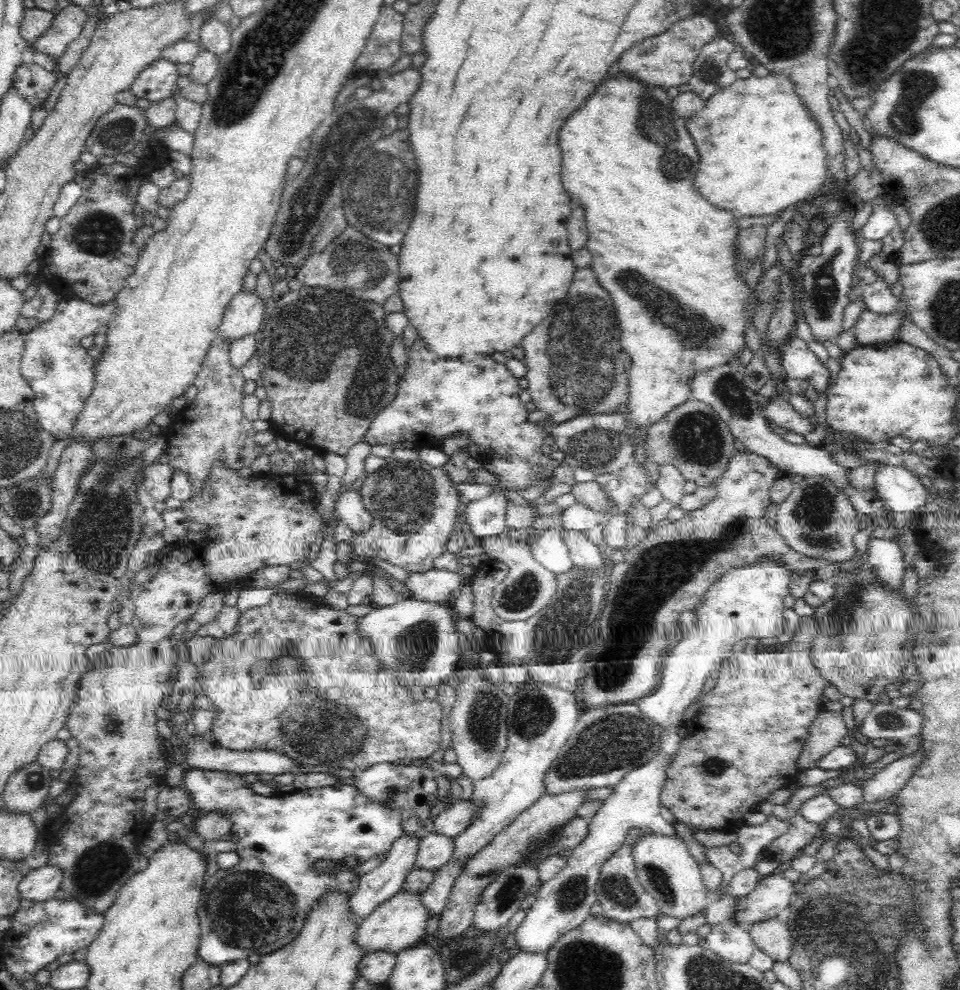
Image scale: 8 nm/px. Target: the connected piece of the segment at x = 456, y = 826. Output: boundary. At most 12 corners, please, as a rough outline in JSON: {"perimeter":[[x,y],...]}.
{"perimeter":[[454,801],[434,819],[435,832],[456,838],[473,821],[469,801]]}

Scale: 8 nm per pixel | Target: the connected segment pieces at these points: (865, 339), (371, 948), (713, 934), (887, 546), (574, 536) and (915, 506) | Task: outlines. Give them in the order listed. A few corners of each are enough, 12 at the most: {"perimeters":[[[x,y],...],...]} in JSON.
{"perimeters":[[[862,310],[850,328],[855,346],[888,347],[910,317]],[[398,891],[360,920],[354,944],[397,953],[426,939],[422,892]],[[734,918],[713,925],[708,949],[748,963],[757,949]],[[869,539],[867,564],[884,587],[902,588],[898,543]],[[587,532],[562,533],[573,564],[588,572],[606,560]],[[884,465],[875,489],[890,511],[909,516],[931,491],[906,467]]]}

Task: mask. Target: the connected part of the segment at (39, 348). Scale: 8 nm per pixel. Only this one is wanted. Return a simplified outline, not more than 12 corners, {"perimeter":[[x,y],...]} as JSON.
{"perimeter":[[60,300],[25,334],[21,373],[40,426],[72,434],[95,381],[80,342],[112,300]]}

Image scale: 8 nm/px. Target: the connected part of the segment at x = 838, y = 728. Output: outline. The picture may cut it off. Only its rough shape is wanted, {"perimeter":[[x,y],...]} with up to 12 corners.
{"perimeter":[[838,711],[810,726],[798,769],[818,768],[849,729]]}

